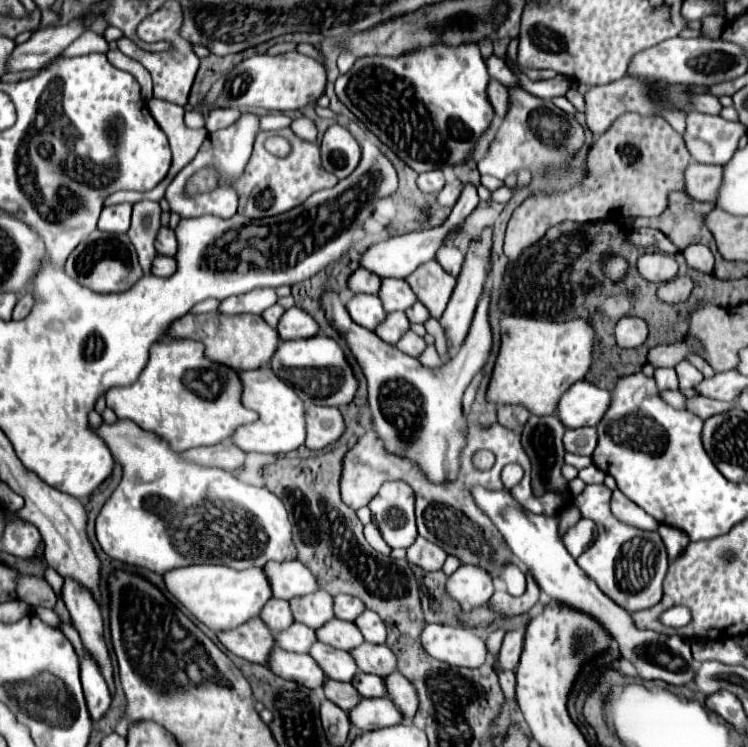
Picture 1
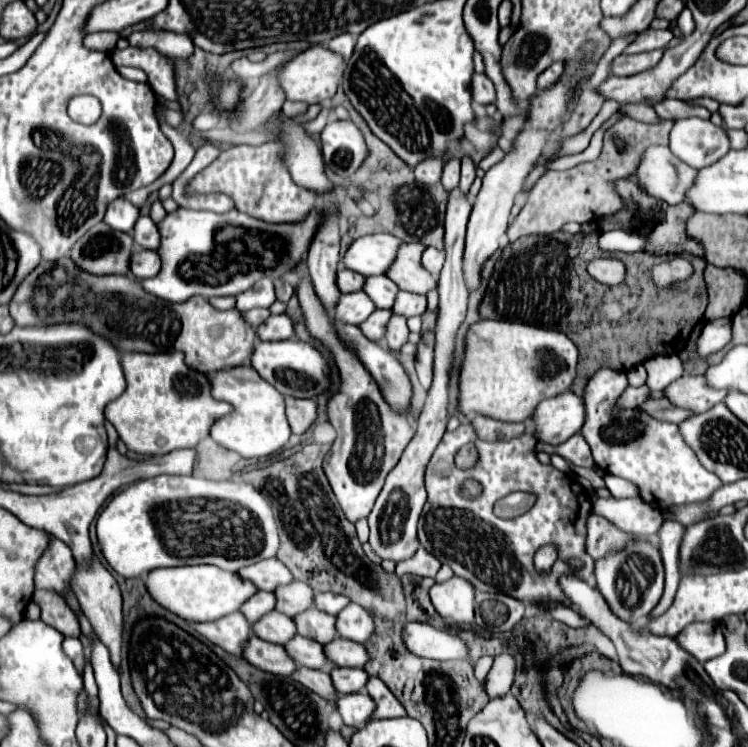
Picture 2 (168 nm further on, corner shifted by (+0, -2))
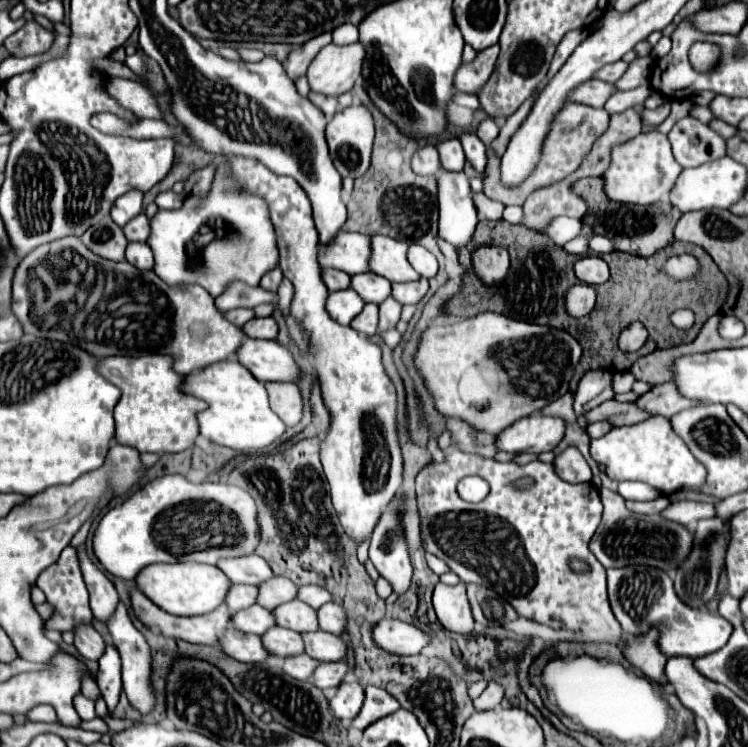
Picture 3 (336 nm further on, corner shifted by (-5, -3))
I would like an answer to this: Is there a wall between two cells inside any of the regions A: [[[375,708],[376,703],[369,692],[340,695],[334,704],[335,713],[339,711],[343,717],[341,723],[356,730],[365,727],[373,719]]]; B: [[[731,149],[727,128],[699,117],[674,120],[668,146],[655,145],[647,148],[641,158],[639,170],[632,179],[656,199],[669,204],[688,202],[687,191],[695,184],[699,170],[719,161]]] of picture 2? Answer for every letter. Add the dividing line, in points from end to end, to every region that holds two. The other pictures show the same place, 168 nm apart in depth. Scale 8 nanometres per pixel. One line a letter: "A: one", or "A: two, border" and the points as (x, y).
A: one
B: two, border (668, 145), (673, 154), (698, 170)

